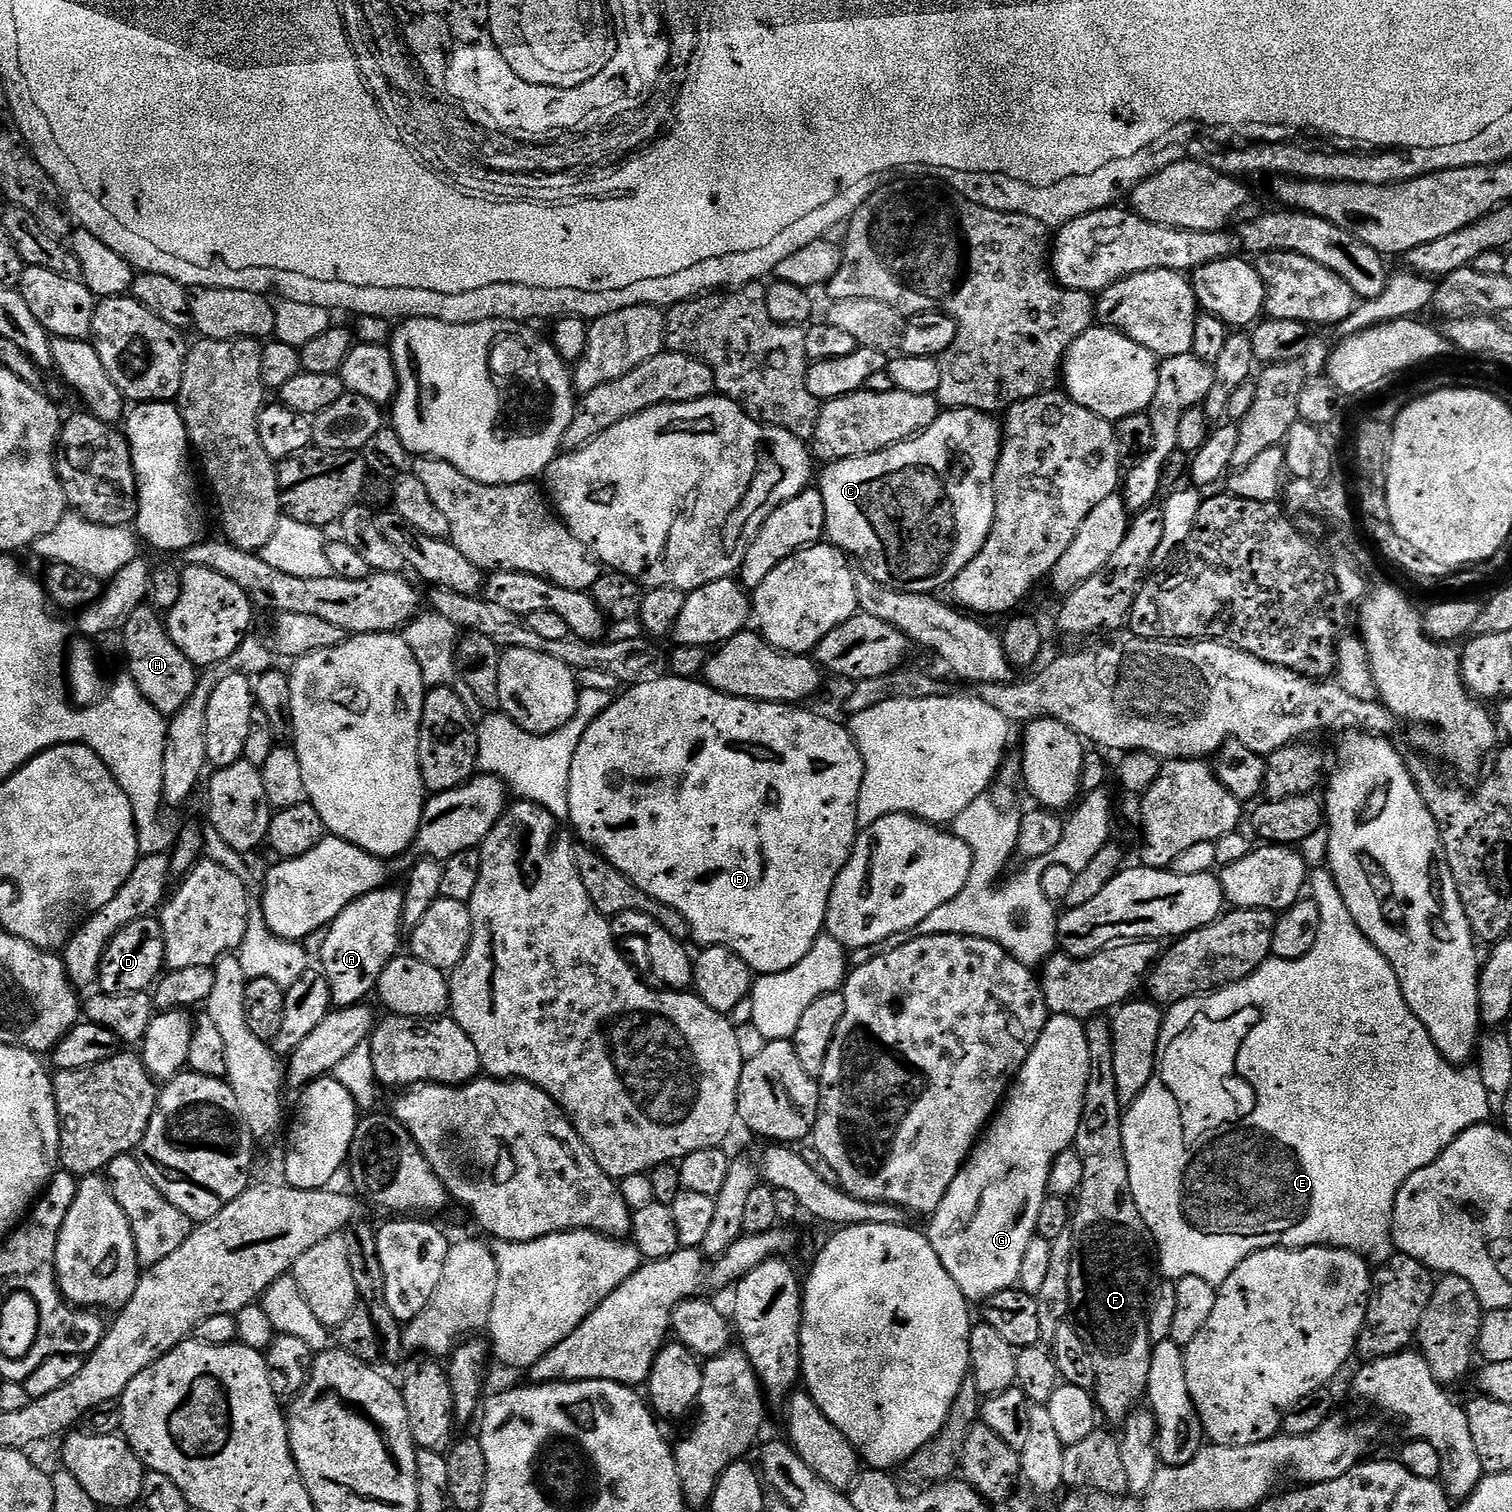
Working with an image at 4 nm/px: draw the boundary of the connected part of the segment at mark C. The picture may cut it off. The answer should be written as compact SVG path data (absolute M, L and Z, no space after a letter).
M949 408L941 411L938 419L924 432L919 432L911 440L903 440L893 448L883 448L881 452L871 452L865 456L851 456L845 460L833 460L820 476L818 487L822 502L826 502L826 522L824 531L827 539L849 557L860 559L859 567L870 574L882 586L897 588L899 592L939 593L939 588L947 589L956 575L982 550L992 532L992 523L996 517L996 462L1000 457L1002 428L995 415L979 412L973 408Z

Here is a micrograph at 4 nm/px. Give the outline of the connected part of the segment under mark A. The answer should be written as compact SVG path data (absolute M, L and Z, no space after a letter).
M385 886L358 898L338 918L327 925L323 933L324 945L320 948L320 964L324 976L330 986L332 1002L336 1008L349 1008L355 1004L367 1001L376 991L376 983L382 970L392 961L392 957L401 951L400 932L404 918L404 893L399 887Z

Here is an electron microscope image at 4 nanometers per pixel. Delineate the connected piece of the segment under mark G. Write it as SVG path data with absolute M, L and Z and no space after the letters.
M1053 1015L1046 1022L1034 1050L1016 1075L997 1113L972 1150L960 1173L950 1182L946 1198L931 1213L932 1225L926 1228L928 1241L934 1246L946 1274L954 1278L958 1290L969 1301L982 1302L986 1297L1016 1288L1022 1258L1036 1236L1038 1210L1049 1195L1048 1175L1054 1158L1075 1145L1078 1122L1084 1113L1084 1095L1088 1085L1090 1050L1084 1033L1085 1025L1072 1016Z

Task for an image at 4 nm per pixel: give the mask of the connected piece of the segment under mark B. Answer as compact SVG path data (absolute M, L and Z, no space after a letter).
M668 674L662 680L633 684L625 692L628 693L617 695L611 706L590 722L586 734L582 734L582 742L578 742L578 750L570 766L568 787L568 820L576 827L575 835L580 835L583 843L598 850L619 872L626 874L626 878L646 890L646 894L678 910L678 914L686 918L691 939L696 939L697 945L717 944L728 948L751 966L753 973L762 976L773 976L798 966L825 931L832 887L856 845L856 803L862 790L864 763L851 731L828 716L807 712L807 707L743 700L719 692L696 678L683 680L681 676Z

